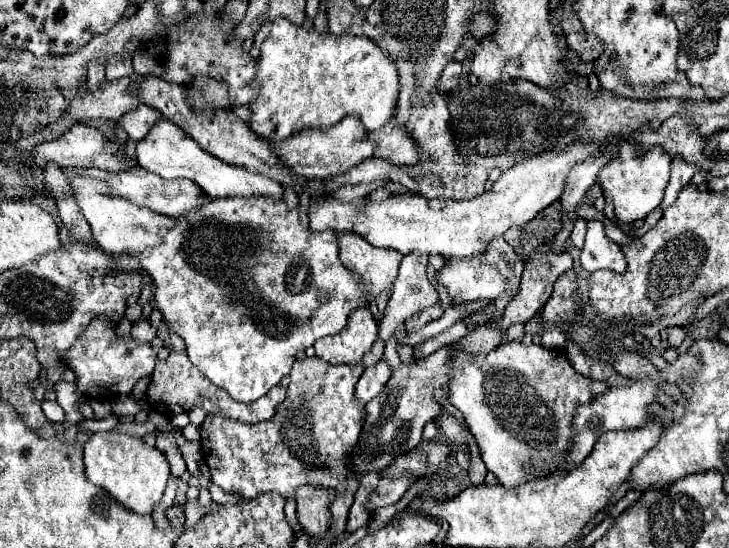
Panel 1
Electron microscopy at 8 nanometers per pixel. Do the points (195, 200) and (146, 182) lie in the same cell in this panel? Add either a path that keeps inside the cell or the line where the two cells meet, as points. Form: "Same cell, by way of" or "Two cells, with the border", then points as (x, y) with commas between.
Same cell, by way of (170, 208)

